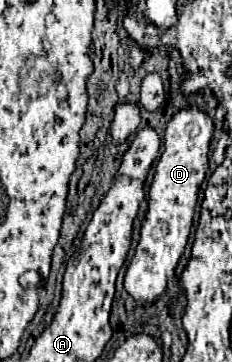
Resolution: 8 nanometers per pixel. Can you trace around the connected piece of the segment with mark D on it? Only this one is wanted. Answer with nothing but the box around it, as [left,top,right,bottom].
[124,108,212,306]

